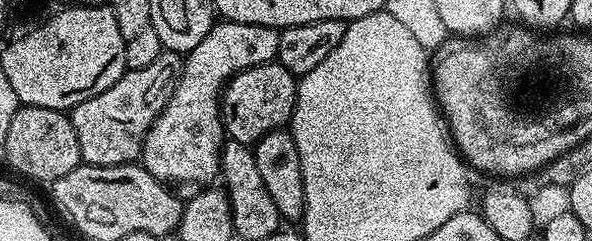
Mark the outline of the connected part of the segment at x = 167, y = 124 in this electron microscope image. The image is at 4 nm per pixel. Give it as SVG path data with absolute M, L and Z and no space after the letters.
M228 20L218 21L211 28L211 32L207 32L207 36L203 36L203 40L199 40L199 44L195 49L190 50L188 54L184 55L183 65L181 67L181 75L177 81L177 87L173 89L173 94L167 100L167 104L163 108L163 112L153 122L152 128L149 130L148 136L145 138L145 143L141 149L141 157L139 159L140 165L144 166L149 171L151 176L155 176L157 182L164 182L166 184L173 182L205 182L201 184L209 184L214 177L215 179L221 173L221 147L226 141L227 135L225 132L225 125L221 122L221 91L224 90L226 84L232 80L239 72L243 72L247 68L255 68L264 62L272 62L277 56L277 45L279 44L279 33L274 27L260 26L259 24L239 24L238 22L231 22Z

